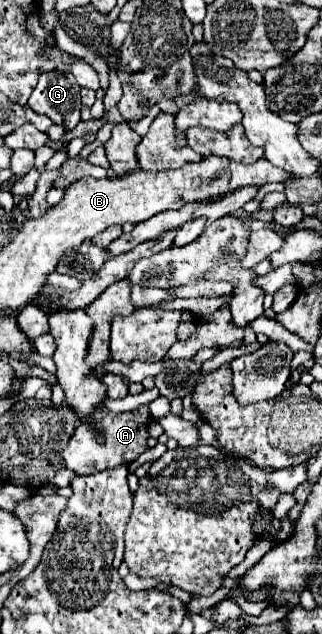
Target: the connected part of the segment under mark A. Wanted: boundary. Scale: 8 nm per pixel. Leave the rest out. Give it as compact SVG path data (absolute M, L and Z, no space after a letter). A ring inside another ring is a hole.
M138 406L134 412L122 412L114 414L106 408L98 408L92 414L90 422L80 422L62 454L62 460L66 468L74 470L76 474L94 474L106 468L116 468L120 464L134 462L148 446L148 424L150 424L150 412L148 406ZM102 434L102 444L98 442L98 436Z

